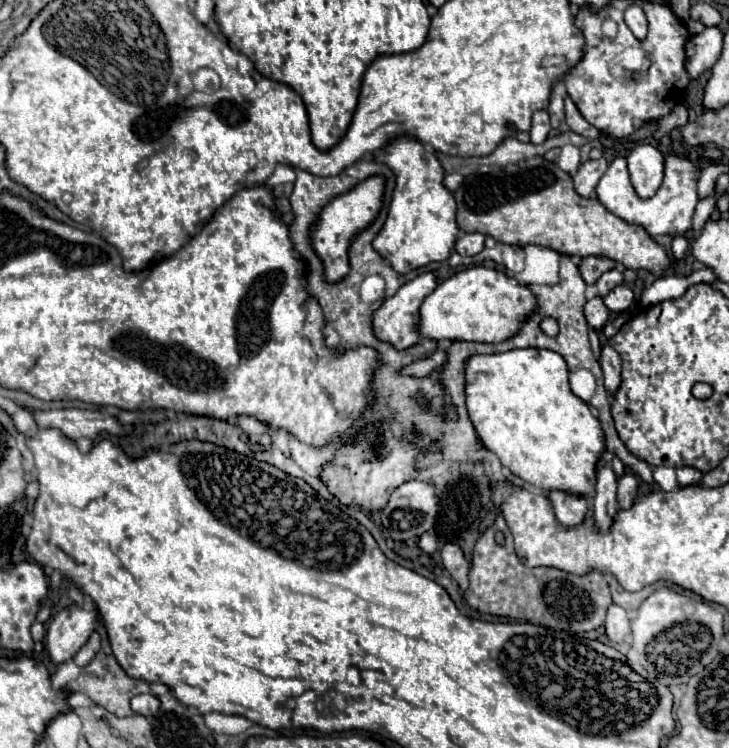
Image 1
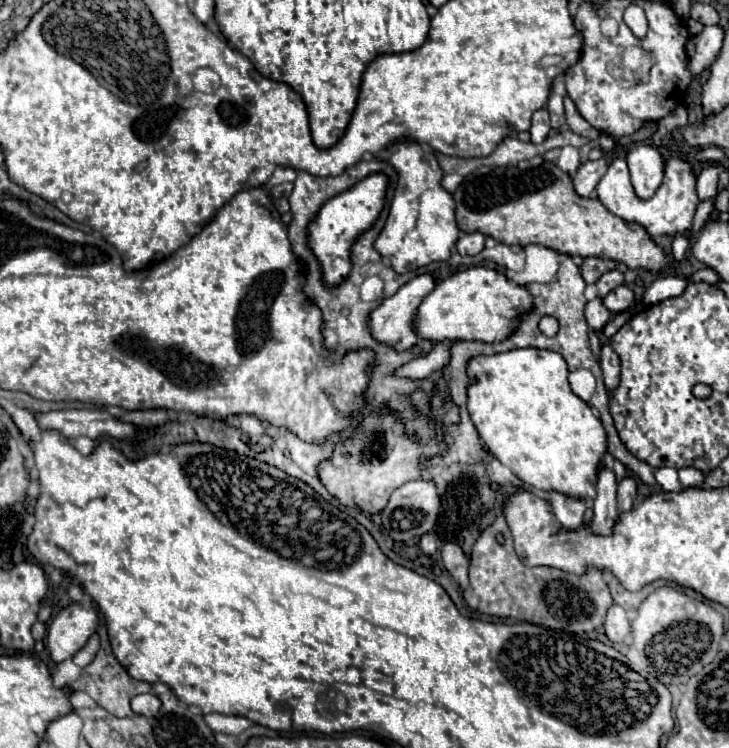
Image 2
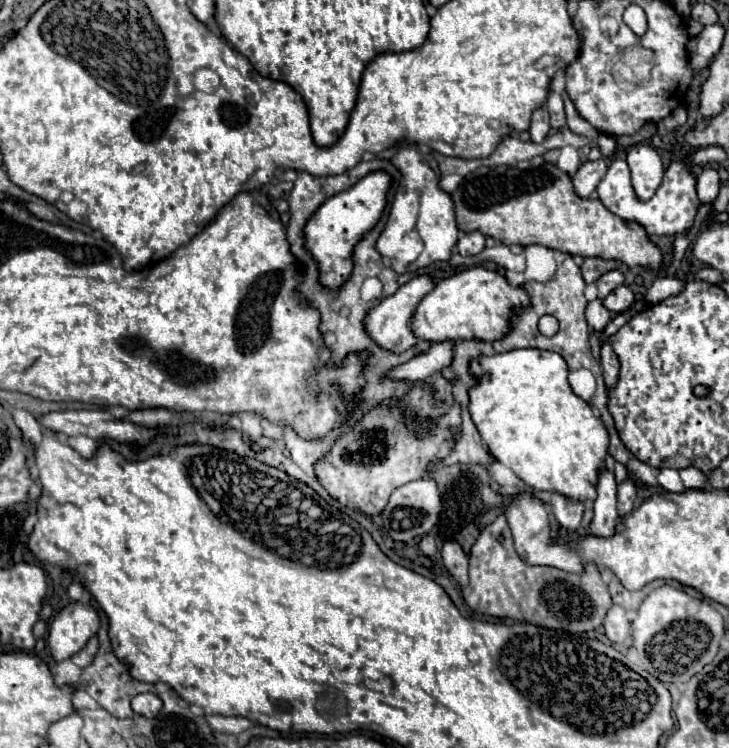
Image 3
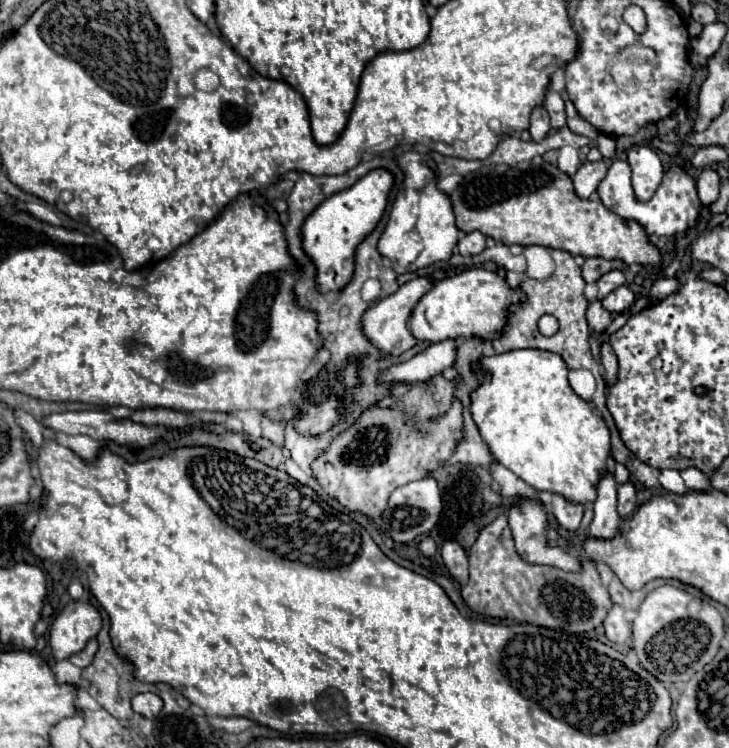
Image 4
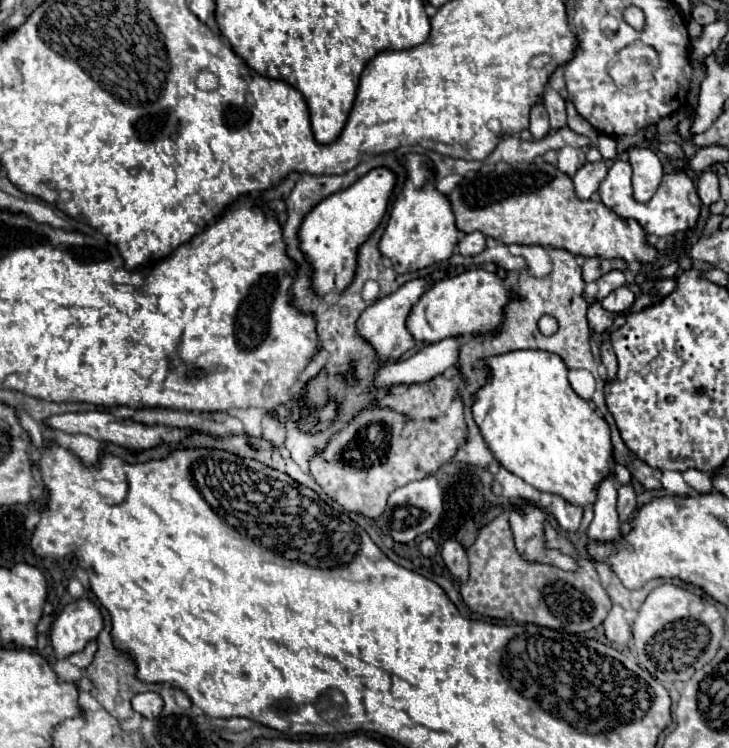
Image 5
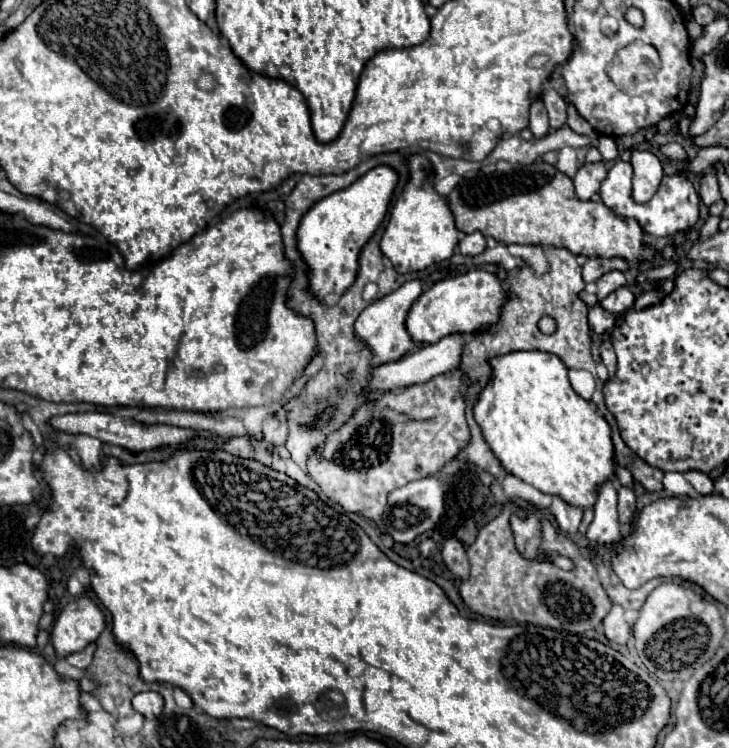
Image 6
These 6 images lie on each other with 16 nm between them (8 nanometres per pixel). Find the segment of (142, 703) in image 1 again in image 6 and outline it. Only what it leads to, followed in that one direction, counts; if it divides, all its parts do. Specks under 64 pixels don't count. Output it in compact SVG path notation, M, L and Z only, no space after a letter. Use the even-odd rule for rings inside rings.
M140 692L132 698L132 706L136 712L140 712L144 718L154 720L156 716L160 716L162 708L164 708L164 700L158 692Z

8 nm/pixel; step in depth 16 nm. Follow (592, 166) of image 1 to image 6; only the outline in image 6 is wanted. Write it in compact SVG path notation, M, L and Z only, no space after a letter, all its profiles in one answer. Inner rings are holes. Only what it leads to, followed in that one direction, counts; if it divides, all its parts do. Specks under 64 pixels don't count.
M594 162L594 164L584 164L574 180L574 188L576 188L576 196L580 200L590 200L594 198L594 194L598 192L602 180L606 178L606 164L604 162Z

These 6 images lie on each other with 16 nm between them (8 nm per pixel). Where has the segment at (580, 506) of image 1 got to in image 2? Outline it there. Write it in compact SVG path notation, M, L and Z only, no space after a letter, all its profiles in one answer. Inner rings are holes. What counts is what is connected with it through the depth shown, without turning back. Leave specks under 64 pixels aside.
M550 492L550 504L552 504L552 512L558 518L558 522L564 528L578 528L584 520L584 512L586 512L586 502L580 498L572 498L568 494L562 492Z

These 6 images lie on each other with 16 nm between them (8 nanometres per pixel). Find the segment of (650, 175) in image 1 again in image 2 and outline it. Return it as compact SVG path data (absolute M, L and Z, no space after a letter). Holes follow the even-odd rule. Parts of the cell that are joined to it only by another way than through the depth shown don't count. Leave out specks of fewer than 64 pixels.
M634 144L626 156L632 186L640 198L652 198L664 176L662 154L652 144Z

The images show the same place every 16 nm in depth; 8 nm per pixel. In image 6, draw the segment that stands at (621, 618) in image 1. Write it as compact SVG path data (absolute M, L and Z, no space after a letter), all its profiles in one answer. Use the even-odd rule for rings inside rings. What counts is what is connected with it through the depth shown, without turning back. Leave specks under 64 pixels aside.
M614 604L612 610L608 612L608 616L604 618L604 632L606 632L606 638L614 644L626 644L628 642L632 628L624 620L624 608L620 608L618 604Z

